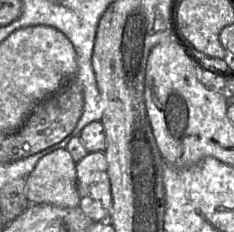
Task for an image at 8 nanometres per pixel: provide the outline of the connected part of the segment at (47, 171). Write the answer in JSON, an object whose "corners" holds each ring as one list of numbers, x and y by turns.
{"corners":[[66,148,57,149,38,161,26,178,26,196,31,204,79,206,76,163]]}

